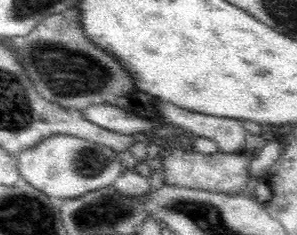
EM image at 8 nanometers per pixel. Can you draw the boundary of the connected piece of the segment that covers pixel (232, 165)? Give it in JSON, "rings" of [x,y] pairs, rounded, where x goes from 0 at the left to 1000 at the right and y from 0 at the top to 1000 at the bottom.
{"rings":[[[559,621],[542,634],[549,660],[549,706],[556,728],[539,740],[552,757],[559,791],[613,791],[650,809],[680,809],[714,821],[801,826],[832,821],[832,783],[842,774],[845,732],[838,728],[852,651],[815,643],[795,651],[724,647],[710,660],[677,647],[620,647],[599,621]]]}

